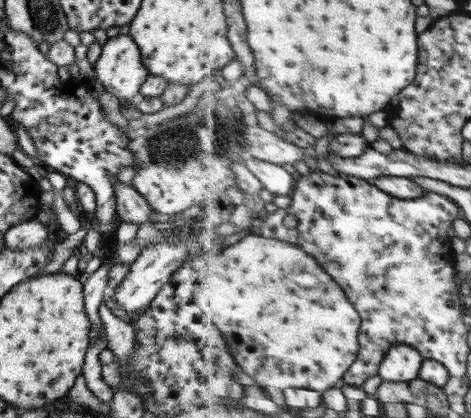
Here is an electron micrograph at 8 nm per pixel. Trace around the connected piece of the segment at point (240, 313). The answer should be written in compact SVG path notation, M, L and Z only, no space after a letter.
M247 236L241 242L237 242L235 246L227 246L224 250L225 252L221 256L217 256L217 260L215 260L215 270L213 270L213 260L207 260L207 270L203 270L207 274L203 274L203 278L201 278L201 280L207 280L207 288L213 288L213 283L215 283L215 288L219 290L219 294L217 292L215 294L213 292L196 294L195 292L194 302L197 303L201 310L204 308L215 309L214 314L207 314L207 316L203 314L202 320L214 322L218 326L225 341L228 342L232 356L236 358L237 365L251 378L255 379L256 384L260 387L271 386L281 389L282 392L287 388L307 388L308 390L323 392L323 394L336 388L337 384L343 380L343 376L347 374L347 370L351 368L351 364L357 360L357 354L359 354L359 330L362 326L360 312L355 310L355 306L347 300L343 288L321 268L321 264L311 254L307 254L305 250L301 250L295 244L287 244L287 242L281 242L281 240L267 240L263 236Z

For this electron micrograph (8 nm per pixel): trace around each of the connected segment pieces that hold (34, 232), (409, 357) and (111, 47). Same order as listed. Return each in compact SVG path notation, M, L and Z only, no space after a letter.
M36 218L10 226L3 235L4 248L23 250L38 247L46 239L46 227Z
M395 344L385 356L380 367L380 375L385 381L409 382L420 376L424 357L407 344Z
M118 34L107 38L100 48L100 55L92 67L95 79L99 80L105 92L119 100L138 99L139 87L149 72L141 64L140 52L133 39Z

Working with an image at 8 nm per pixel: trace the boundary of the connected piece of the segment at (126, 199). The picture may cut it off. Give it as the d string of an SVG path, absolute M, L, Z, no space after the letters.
M117 180L113 183L113 194L116 204L116 220L130 222L137 226L143 222L150 222L147 216L153 210L131 185Z

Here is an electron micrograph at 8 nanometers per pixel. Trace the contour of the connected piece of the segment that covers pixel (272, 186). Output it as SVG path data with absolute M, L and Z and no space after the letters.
M246 156L245 162L246 167L259 178L264 188L273 195L291 195L296 181L282 165L265 162L265 160L259 160L253 156Z

